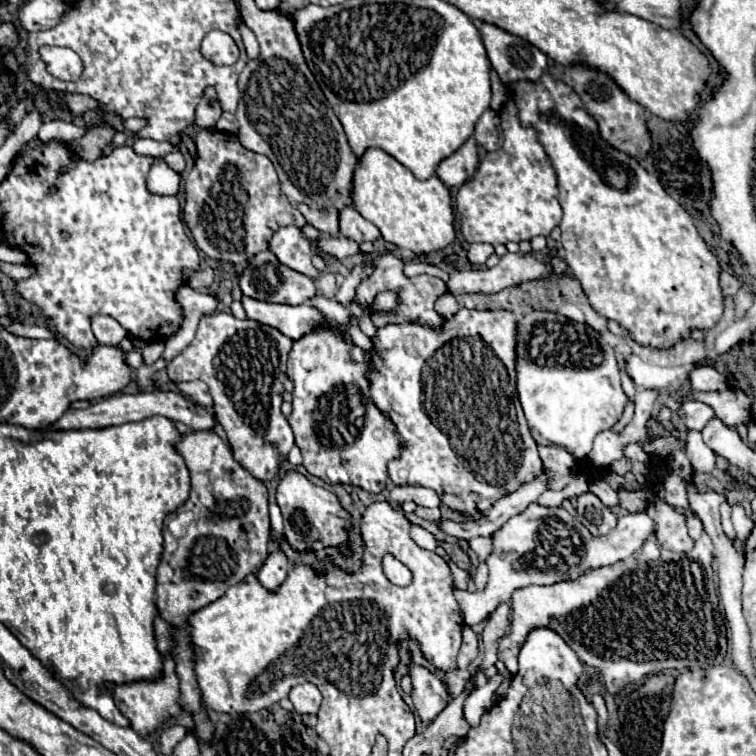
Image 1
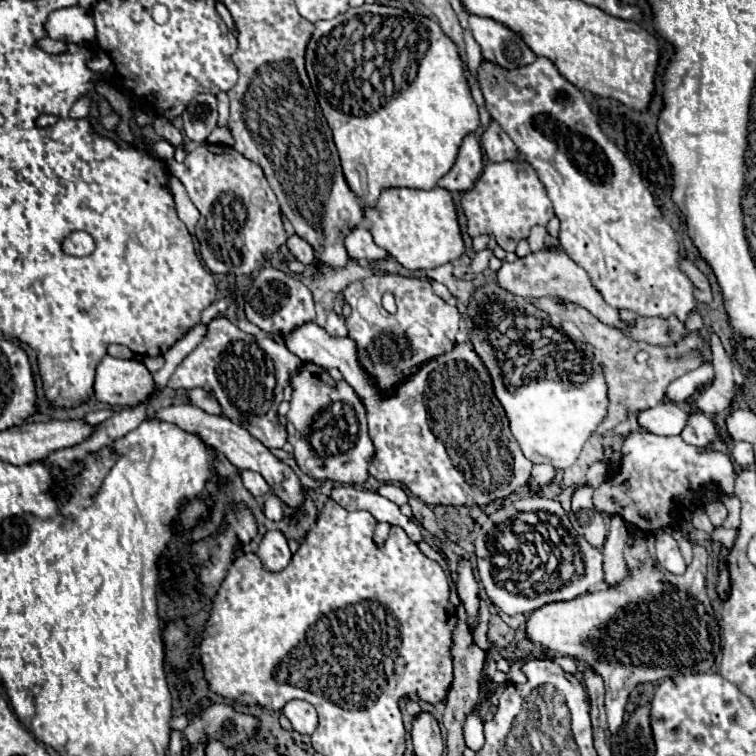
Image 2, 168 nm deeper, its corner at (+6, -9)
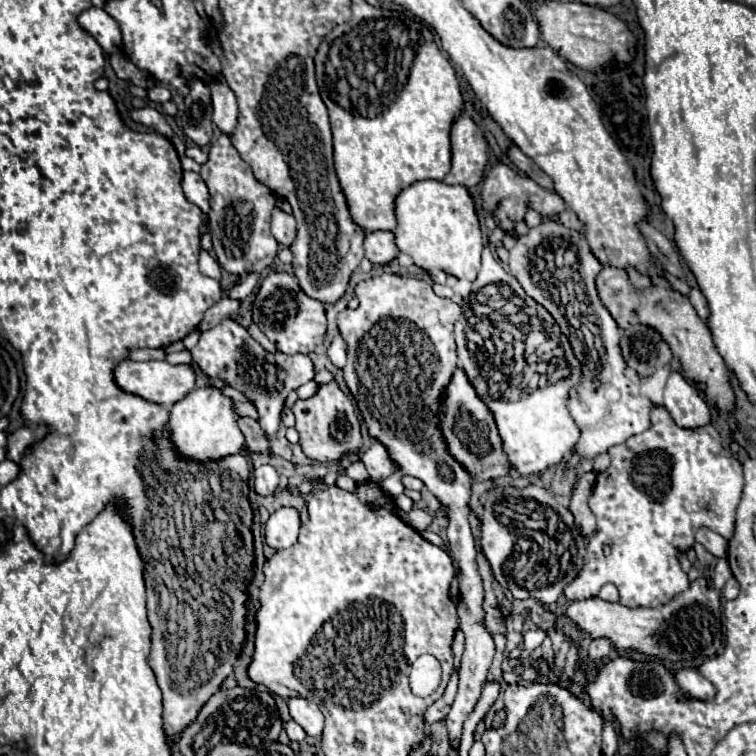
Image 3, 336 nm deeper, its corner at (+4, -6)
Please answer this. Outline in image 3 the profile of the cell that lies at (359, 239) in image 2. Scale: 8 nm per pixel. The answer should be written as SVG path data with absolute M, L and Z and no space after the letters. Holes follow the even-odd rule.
M370 232L364 240L364 252L372 264L388 264L398 256L400 250L392 232Z

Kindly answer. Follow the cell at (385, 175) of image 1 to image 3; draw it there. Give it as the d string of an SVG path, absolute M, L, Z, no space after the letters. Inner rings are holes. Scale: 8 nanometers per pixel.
M420 180L402 190L396 198L396 218L398 218L398 228L394 232L396 244L400 252L412 256L414 264L432 272L432 270L444 270L446 274L458 278L458 280L470 280L474 282L480 270L480 254L484 248L484 238L482 238L482 228L480 220L476 214L476 204L468 192L466 186L450 186L438 180Z

